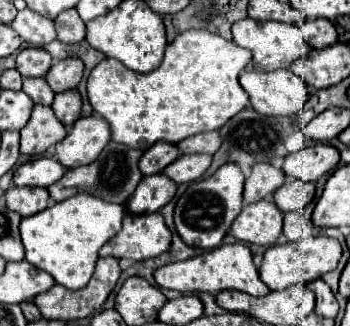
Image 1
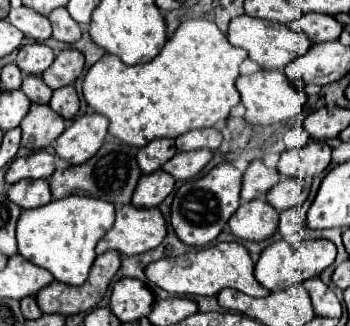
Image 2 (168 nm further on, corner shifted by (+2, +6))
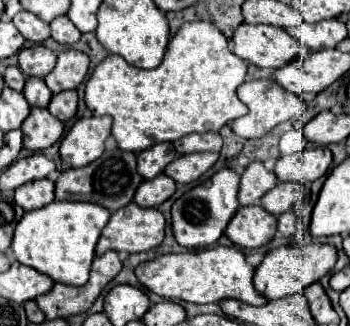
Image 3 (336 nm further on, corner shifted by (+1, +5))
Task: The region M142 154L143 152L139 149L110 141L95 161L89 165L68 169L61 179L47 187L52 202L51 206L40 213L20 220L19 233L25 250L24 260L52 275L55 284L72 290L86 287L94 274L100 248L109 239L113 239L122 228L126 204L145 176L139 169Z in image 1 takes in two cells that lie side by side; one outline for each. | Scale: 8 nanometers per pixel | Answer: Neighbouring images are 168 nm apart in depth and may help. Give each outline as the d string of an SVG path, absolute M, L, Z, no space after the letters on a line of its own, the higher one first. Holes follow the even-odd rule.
M116 141L108 142L95 161L78 168L68 169L61 179L47 187L52 203L59 203L73 195L88 193L110 203L126 206L138 184L142 182L145 175L139 169L139 162L142 158L142 151L122 145Z
M88 193L52 203L40 213L20 220L24 260L52 275L55 284L72 290L82 289L94 274L100 248L122 228L125 212L126 206L104 201Z

